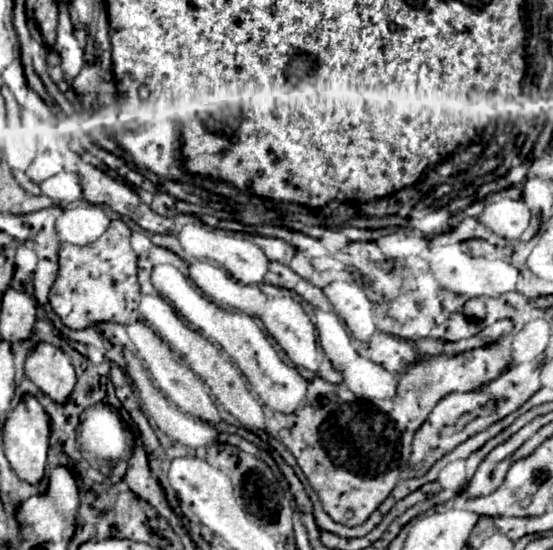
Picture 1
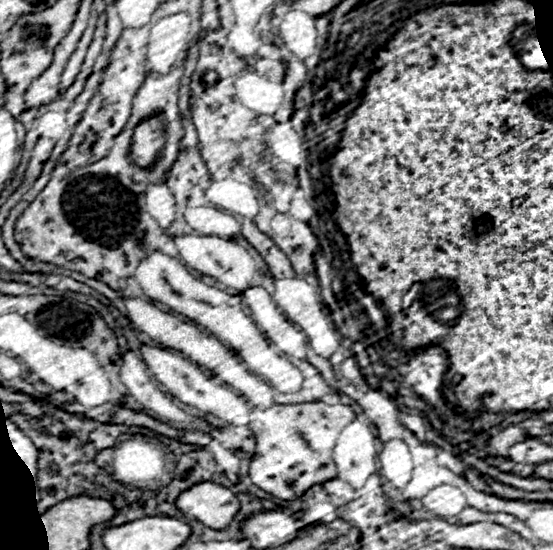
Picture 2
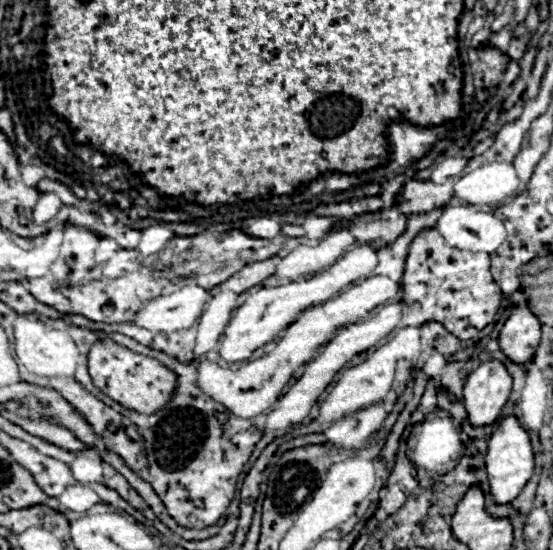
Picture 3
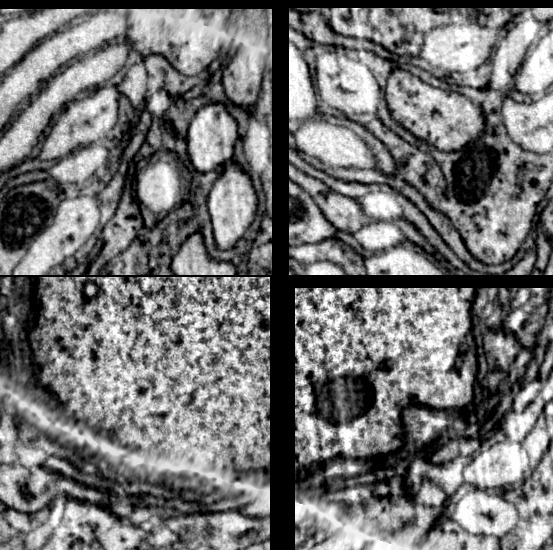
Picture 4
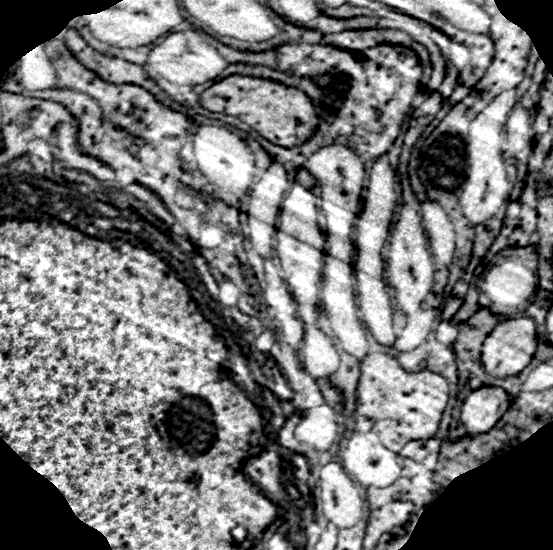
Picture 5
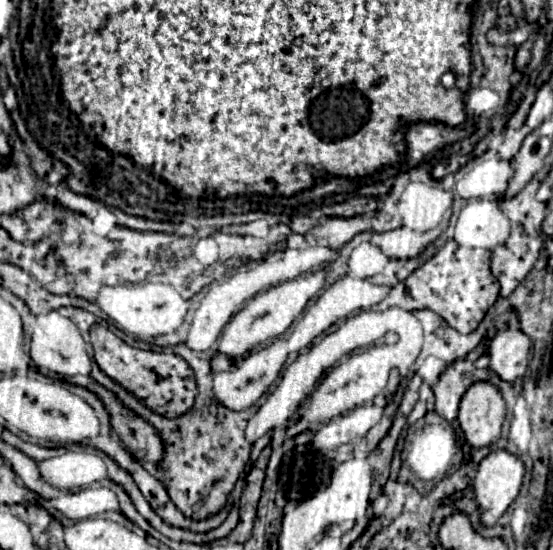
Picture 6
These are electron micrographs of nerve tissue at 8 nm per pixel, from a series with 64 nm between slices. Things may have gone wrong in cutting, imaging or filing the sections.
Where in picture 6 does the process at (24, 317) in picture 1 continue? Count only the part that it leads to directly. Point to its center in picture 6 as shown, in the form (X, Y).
(509, 350)

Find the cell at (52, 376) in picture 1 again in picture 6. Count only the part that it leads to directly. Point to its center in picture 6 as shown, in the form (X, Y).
(482, 408)

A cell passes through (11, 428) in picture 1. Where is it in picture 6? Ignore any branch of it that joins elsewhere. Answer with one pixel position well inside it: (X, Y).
(500, 476)

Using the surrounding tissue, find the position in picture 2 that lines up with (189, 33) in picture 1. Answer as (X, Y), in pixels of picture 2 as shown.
(530, 327)

